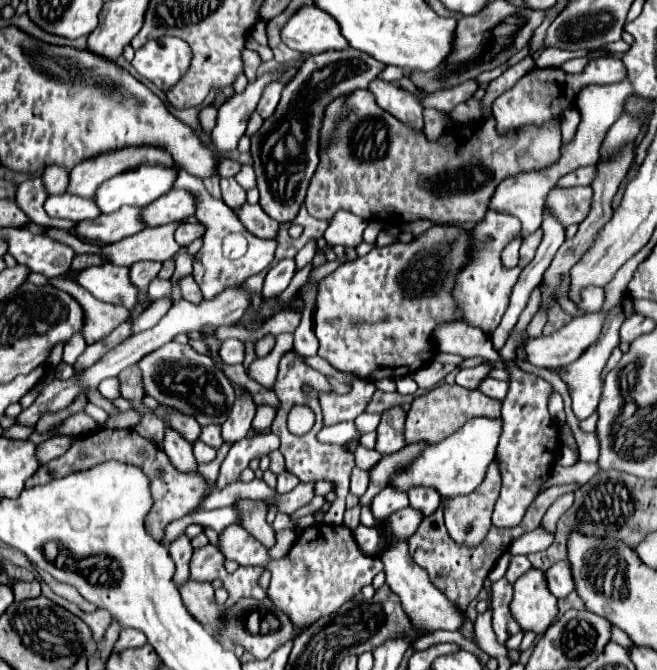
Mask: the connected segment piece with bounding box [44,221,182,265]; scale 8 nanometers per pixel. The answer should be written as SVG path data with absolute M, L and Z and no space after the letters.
M172 221L172 223L168 223L168 225L160 225L160 227L152 227L152 229L144 229L144 231L136 233L136 235L132 235L132 237L126 237L126 239L122 239L122 241L116 241L116 243L112 243L112 245L104 245L104 247L84 243L84 241L80 241L78 237L70 235L66 229L46 227L44 233L46 233L48 237L52 237L52 239L56 239L56 241L68 245L68 247L72 247L76 255L84 255L84 253L88 253L88 255L98 255L98 257L102 257L104 261L112 263L112 265L132 265L132 263L136 263L136 261L144 261L144 259L150 259L150 261L166 261L166 259L171 258L176 252L178 252L181 247L174 240L174 231L178 229L178 225L182 225L182 221Z

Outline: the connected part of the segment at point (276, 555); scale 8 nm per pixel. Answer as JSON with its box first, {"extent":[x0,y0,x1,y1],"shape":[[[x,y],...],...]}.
{"extent":[268,529,296,559],"shape":[[[282,529],[282,531],[276,531],[276,545],[268,549],[268,555],[272,559],[280,559],[284,557],[284,553],[290,551],[290,545],[296,541],[296,533],[292,529]]]}

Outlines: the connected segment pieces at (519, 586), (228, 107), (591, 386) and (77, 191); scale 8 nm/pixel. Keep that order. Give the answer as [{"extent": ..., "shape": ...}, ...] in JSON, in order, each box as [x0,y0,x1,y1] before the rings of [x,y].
[{"extent":[510,567,558,635],"shape":[[[530,567],[520,581],[514,583],[514,601],[510,611],[522,629],[532,629],[542,635],[552,619],[558,615],[556,597],[548,591],[546,573]]]},{"extent":[210,75,276,153],"shape":[[[276,75],[258,77],[246,87],[244,93],[236,93],[218,109],[216,127],[210,133],[210,147],[214,153],[230,153],[238,147],[238,141],[246,131],[250,113],[256,109],[260,93],[270,81],[276,81]]]},{"extent":[562,317,620,419],"shape":[[[612,317],[608,325],[604,325],[604,333],[600,333],[598,341],[590,345],[574,363],[566,367],[562,373],[562,381],[572,389],[572,409],[578,419],[590,417],[600,401],[600,371],[604,369],[612,349],[618,345],[618,329],[620,321]]]},{"extent":[66,147,174,199],"shape":[[[126,147],[116,153],[102,153],[100,157],[92,157],[92,161],[82,161],[70,171],[66,193],[92,199],[96,187],[108,177],[126,173],[128,169],[136,169],[140,165],[174,167],[174,161],[164,149],[158,147]]]}]

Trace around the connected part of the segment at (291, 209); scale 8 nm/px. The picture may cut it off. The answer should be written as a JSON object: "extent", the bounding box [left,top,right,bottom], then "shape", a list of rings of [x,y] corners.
{"extent":[250,49,384,223],"shape":[[[356,49],[328,51],[320,55],[306,57],[296,75],[284,85],[280,103],[272,117],[268,117],[262,127],[250,137],[250,155],[254,161],[260,207],[278,223],[288,223],[296,217],[300,205],[304,203],[306,189],[318,165],[318,145],[320,127],[324,121],[326,107],[354,89],[368,87],[384,69],[368,53]]]}

